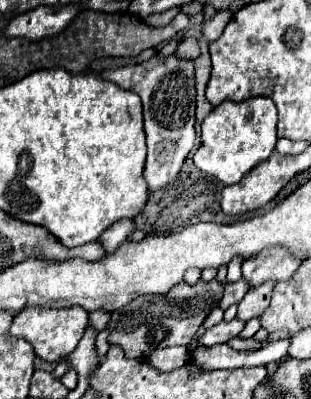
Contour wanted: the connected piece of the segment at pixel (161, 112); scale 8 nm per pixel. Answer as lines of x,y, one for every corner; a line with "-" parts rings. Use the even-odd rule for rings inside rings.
151,57
139,65
127,65
113,71
103,71
103,79
115,83
121,89
133,91
143,101
143,119
147,133
147,163
145,163
145,181
149,195
163,189
173,181
195,141
195,79
193,63
177,57

